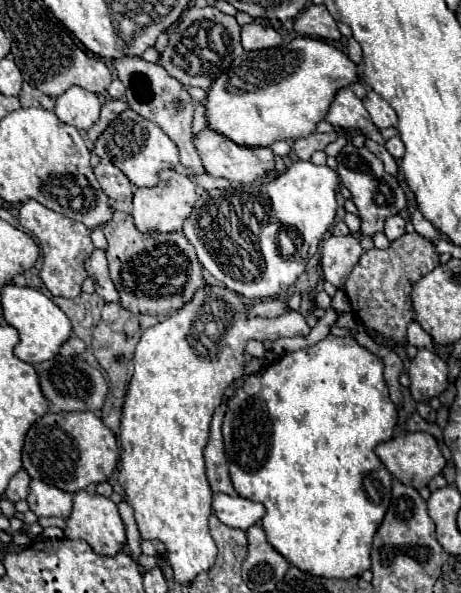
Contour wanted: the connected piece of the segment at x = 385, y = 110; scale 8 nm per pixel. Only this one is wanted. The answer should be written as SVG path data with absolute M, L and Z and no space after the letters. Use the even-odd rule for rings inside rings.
M373 89L367 91L365 99L363 99L363 105L365 109L369 111L371 115L371 121L379 127L379 129L385 129L385 127L395 127L397 125L397 113L391 109L391 105L381 99Z

